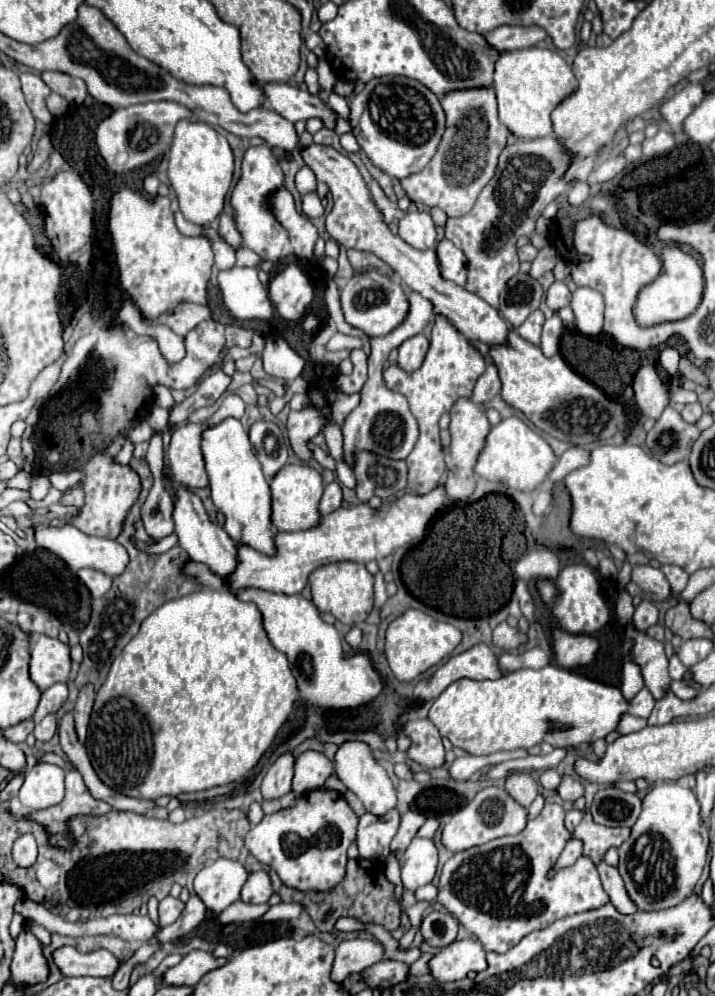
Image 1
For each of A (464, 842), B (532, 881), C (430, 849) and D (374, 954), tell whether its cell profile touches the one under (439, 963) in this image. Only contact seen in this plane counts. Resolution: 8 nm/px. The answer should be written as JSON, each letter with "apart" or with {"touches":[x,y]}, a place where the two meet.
{"A":"apart","B":{"touches":[479,941]},"C":"apart","D":"apart"}

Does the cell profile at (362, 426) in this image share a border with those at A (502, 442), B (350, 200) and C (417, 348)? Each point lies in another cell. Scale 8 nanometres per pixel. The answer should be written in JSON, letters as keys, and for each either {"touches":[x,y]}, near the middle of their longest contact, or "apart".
{"A":"apart","B":{"touches":[425,298]},"C":{"touches":[410,337]}}

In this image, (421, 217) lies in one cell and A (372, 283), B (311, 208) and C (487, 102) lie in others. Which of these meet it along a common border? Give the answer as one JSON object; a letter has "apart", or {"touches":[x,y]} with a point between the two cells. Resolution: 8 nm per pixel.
{"A":"apart","B":"apart","C":{"touches":[422,207]}}

